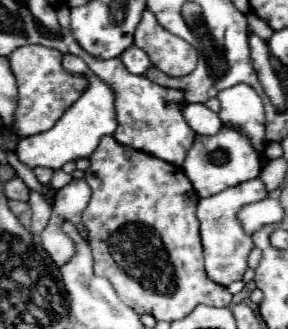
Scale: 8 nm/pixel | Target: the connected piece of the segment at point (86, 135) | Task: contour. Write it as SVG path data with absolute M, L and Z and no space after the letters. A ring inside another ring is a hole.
M64 55L62 65L70 73L84 75L90 81L90 85L82 93L82 97L58 119L58 123L52 129L48 129L44 133L38 133L38 135L32 135L32 137L22 137L16 143L18 159L24 165L28 165L30 169L34 169L34 167L60 169L68 161L90 157L94 153L94 149L98 147L100 139L104 135L112 135L116 131L116 127L118 127L118 123L116 123L116 109L114 109L116 95L114 95L112 87L108 83L104 83L100 77L96 77L90 71L90 67L76 55Z

